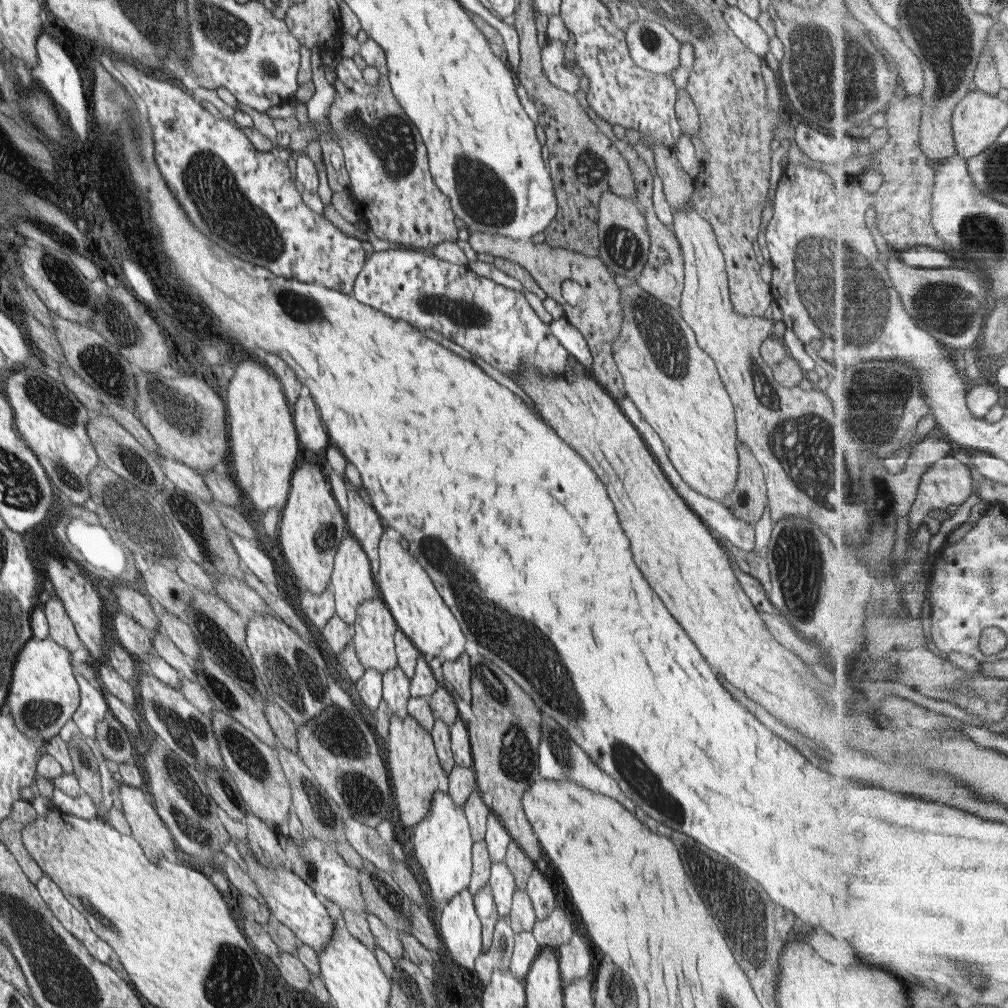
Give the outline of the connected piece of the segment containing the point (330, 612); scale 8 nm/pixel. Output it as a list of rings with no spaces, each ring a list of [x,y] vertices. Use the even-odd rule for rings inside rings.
[[[330,587],[317,595],[303,589],[299,599],[300,608],[302,608],[302,612],[304,612],[304,617],[302,618],[306,618],[310,624],[314,624],[312,626],[319,630],[325,626],[329,618],[334,616],[335,598]]]

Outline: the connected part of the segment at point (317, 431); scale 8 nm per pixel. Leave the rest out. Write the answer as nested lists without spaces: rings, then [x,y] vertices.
[[[306,386],[296,399],[292,413],[299,442],[306,446],[310,457],[330,444],[319,410]]]

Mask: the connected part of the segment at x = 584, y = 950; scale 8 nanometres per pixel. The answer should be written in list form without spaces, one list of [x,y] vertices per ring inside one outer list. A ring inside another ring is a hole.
[[[573,934],[566,944],[557,949],[562,988],[569,986],[578,978],[591,974],[592,953],[590,953],[588,942],[585,937]]]

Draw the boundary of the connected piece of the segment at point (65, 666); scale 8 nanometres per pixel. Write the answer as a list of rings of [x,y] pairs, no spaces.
[[[31,639],[22,646],[11,675],[9,693],[4,710],[10,711],[17,729],[31,739],[46,742],[58,732],[68,720],[73,718],[80,706],[80,685],[72,667],[72,657],[68,650],[58,646],[51,639]]]

